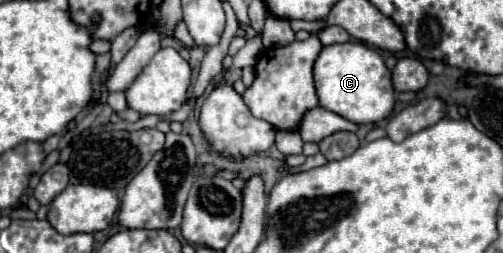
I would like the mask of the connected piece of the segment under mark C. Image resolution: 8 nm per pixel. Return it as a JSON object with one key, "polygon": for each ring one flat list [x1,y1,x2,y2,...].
{"polygon":[[347,41,323,47,315,61,313,75,319,105,357,125,377,123,393,111,395,91,391,85,391,71,385,67,381,55,365,43]]}

